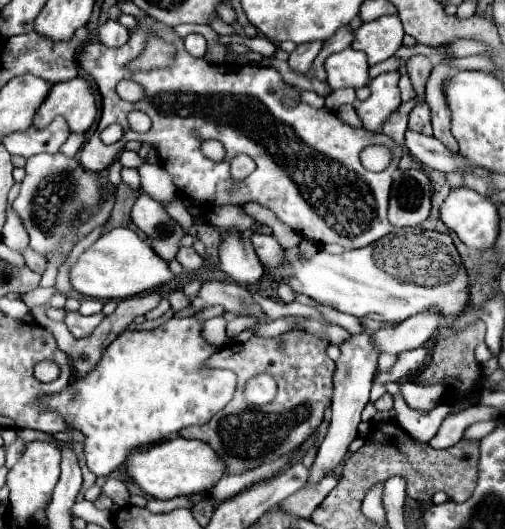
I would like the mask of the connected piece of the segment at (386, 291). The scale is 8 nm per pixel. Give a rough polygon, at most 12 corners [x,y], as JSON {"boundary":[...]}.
{"boundary":[[394,229],[342,255],[286,255],[276,281],[400,323],[470,305],[450,233]]}

